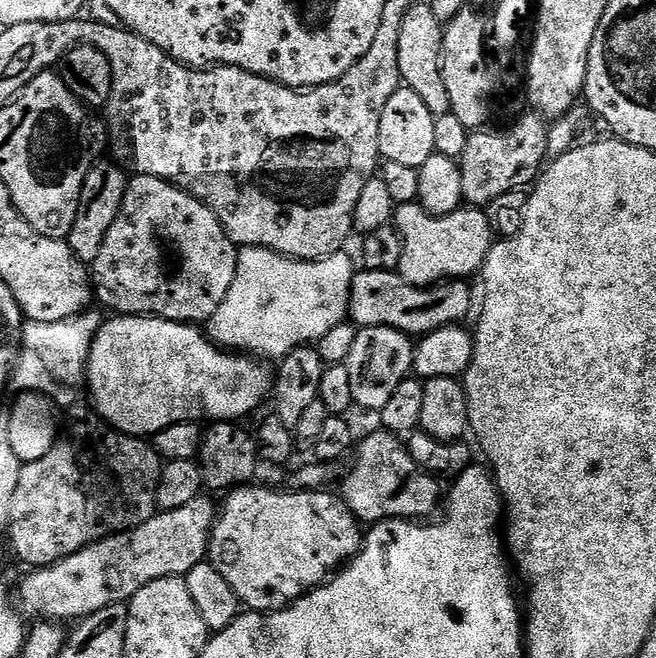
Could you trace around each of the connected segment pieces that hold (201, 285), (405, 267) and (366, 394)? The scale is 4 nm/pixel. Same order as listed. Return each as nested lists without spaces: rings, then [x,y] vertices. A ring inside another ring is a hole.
[[[133,175],[128,181],[122,210],[118,210],[118,218],[114,218],[114,226],[110,226],[106,242],[102,242],[102,251],[90,265],[94,296],[116,314],[160,316],[163,320],[199,325],[211,320],[218,306],[222,306],[234,282],[237,255],[237,245],[205,204],[164,180]]]
[[[419,203],[401,204],[397,207],[394,227],[399,232],[404,245],[402,246],[402,262],[398,274],[407,284],[415,288],[431,288],[445,282],[460,282],[464,276],[472,276],[481,271],[485,258],[490,254],[494,243],[494,233],[488,221],[487,211],[471,206],[462,206],[457,212],[445,216],[432,216]]]
[[[361,328],[354,338],[354,350],[350,350],[348,359],[348,369],[350,370],[350,391],[353,392],[353,405],[357,409],[369,408],[372,414],[379,413],[382,406],[386,406],[386,401],[394,394],[394,389],[398,387],[398,382],[409,379],[413,375],[412,363],[416,349],[413,337],[407,332],[400,332],[397,328]]]

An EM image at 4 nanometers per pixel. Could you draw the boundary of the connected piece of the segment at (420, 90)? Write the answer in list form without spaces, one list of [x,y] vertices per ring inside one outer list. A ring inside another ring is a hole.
[[[417,2],[408,11],[406,18],[402,18],[402,34],[398,34],[398,70],[403,87],[414,90],[422,102],[426,102],[426,107],[430,109],[430,114],[434,117],[444,116],[452,110],[450,106],[450,94],[446,94],[446,82],[442,82],[442,42],[444,41],[444,25],[434,18],[434,10],[426,2]]]

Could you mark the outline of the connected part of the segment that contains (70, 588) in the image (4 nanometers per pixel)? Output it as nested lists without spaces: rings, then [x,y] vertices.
[[[200,495],[198,498],[194,498],[194,502],[189,502],[186,506],[180,507],[178,510],[170,510],[169,512],[157,511],[156,515],[151,516],[145,524],[132,529],[130,532],[119,532],[117,536],[109,536],[107,540],[100,540],[96,544],[91,544],[88,548],[83,548],[78,554],[70,554],[70,558],[66,558],[62,562],[52,564],[48,568],[38,568],[29,571],[28,577],[20,584],[20,596],[18,592],[18,608],[25,617],[36,616],[32,618],[39,618],[41,621],[56,621],[65,622],[64,620],[72,620],[71,622],[79,622],[84,619],[85,616],[94,614],[98,610],[102,610],[102,606],[110,606],[111,604],[123,604],[131,600],[134,594],[138,594],[138,590],[142,590],[142,586],[146,586],[150,582],[154,582],[158,578],[166,578],[167,576],[182,576],[188,575],[190,570],[194,570],[194,566],[205,563],[208,554],[208,539],[212,537],[212,526],[216,522],[218,515],[217,505],[211,504],[207,500],[207,495]]]

